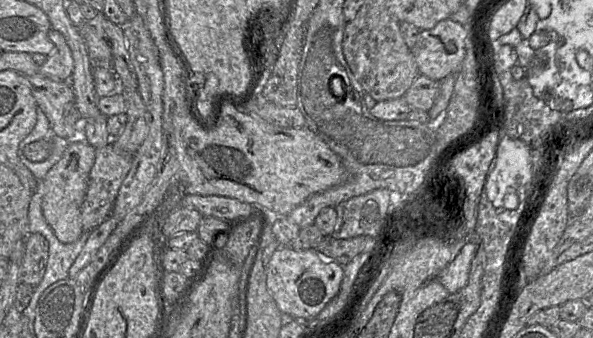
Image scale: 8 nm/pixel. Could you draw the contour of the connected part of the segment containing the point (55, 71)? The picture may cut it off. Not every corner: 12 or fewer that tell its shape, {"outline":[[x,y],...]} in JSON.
{"outline":[[58,31],[49,39],[55,48],[39,73],[69,81],[74,69],[71,50]]}

